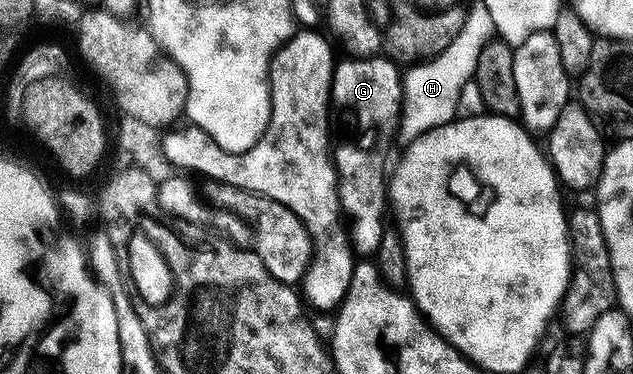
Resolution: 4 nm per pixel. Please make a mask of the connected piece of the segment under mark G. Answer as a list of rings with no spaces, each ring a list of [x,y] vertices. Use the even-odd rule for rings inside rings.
[[[381,55],[369,58],[346,58],[334,69],[334,85],[330,87],[332,101],[332,159],[338,174],[338,203],[348,221],[350,243],[357,255],[370,258],[382,241],[382,215],[388,212],[388,164],[386,155],[390,143],[396,140],[398,117],[402,115],[402,76],[399,65]]]

